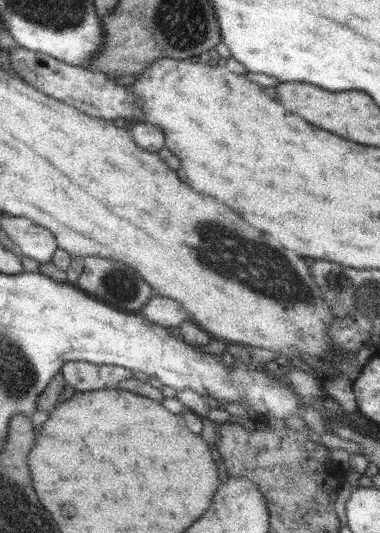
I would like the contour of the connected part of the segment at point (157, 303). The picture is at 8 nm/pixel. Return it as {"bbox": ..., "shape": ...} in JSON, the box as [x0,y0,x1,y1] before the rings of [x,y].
{"bbox":[135,296,190,328],"shape":[[[150,296],[148,302],[135,313],[164,328],[179,326],[182,321],[190,319],[180,303],[162,296]]]}

